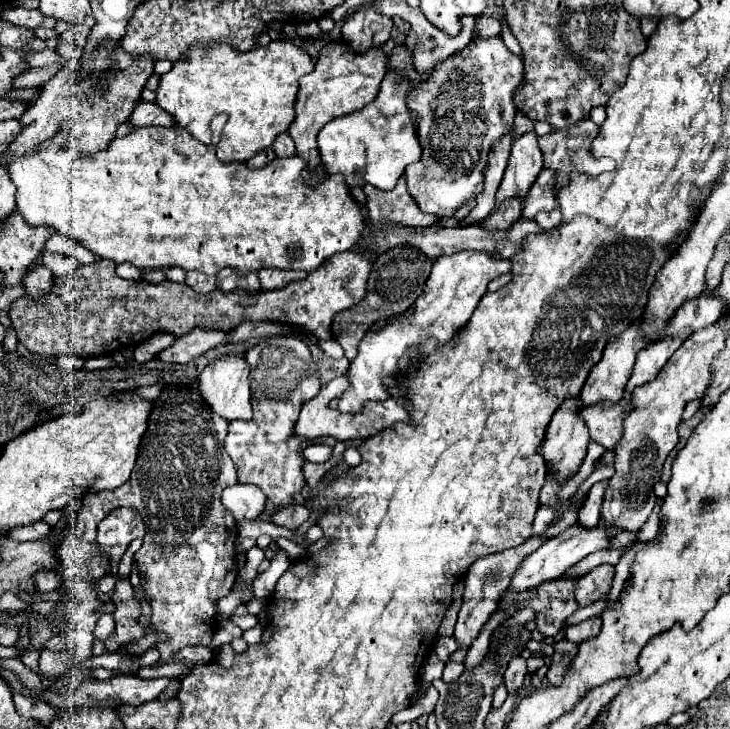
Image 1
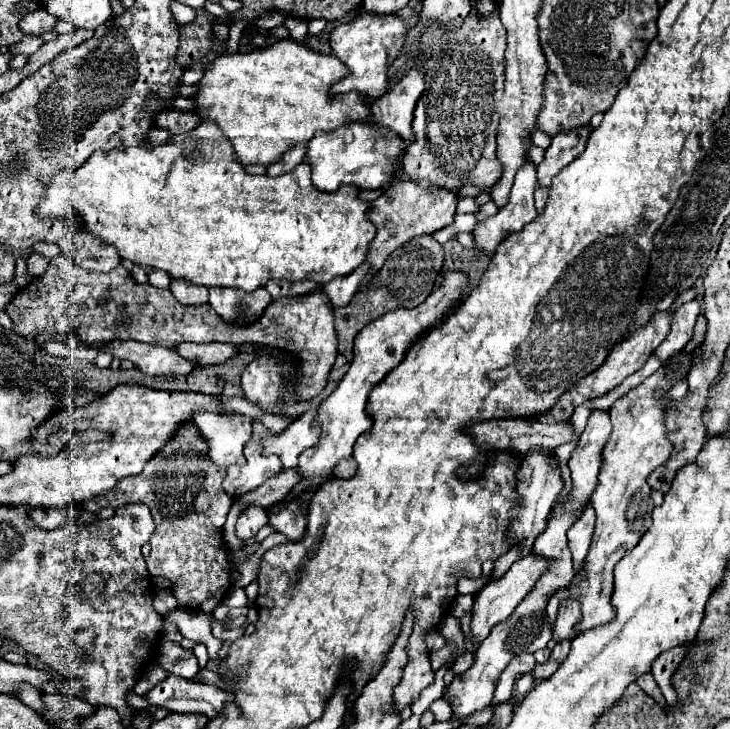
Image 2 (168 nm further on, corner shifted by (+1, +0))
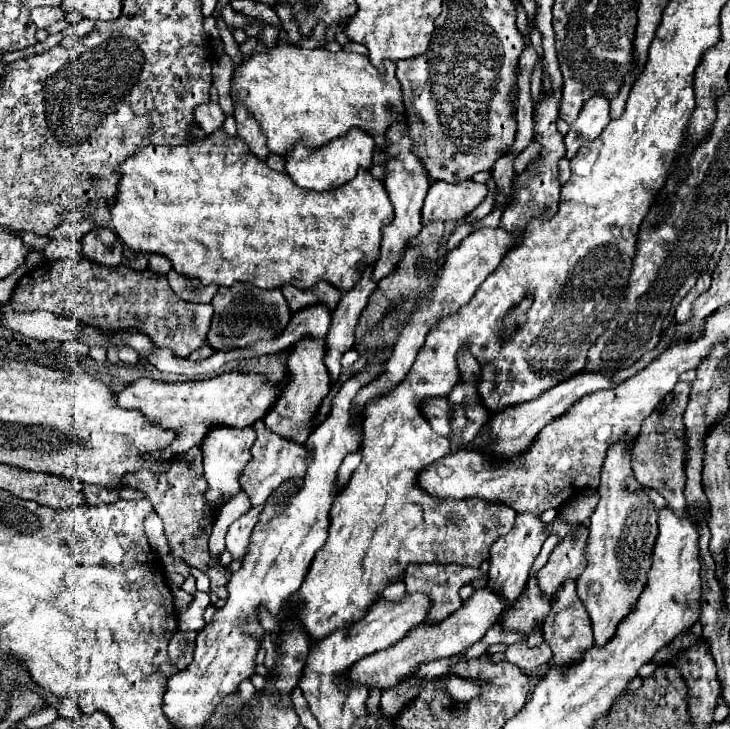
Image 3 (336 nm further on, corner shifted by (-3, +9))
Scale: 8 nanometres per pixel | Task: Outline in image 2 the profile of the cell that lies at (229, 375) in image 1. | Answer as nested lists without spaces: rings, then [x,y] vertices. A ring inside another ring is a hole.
[[[200,413],[194,417],[202,439],[206,439],[206,455],[218,469],[244,465],[244,445],[252,435],[252,421],[246,415]]]

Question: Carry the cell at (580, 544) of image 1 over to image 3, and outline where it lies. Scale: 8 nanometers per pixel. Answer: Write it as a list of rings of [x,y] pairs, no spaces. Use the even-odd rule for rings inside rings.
[[[488,586],[478,588],[460,606],[460,610],[452,612],[444,622],[440,622],[440,626],[418,626],[418,628],[414,628],[412,632],[408,632],[408,636],[404,636],[402,640],[398,640],[390,648],[380,650],[376,654],[370,654],[370,656],[362,658],[360,662],[356,662],[352,666],[352,670],[348,672],[348,676],[354,684],[364,684],[368,688],[378,686],[380,690],[386,690],[390,686],[396,686],[404,676],[412,674],[412,670],[416,670],[422,662],[448,658],[452,654],[468,650],[472,644],[480,642],[484,638],[484,634],[488,632],[488,628],[498,622],[504,608],[506,608],[506,602],[504,602],[502,594],[496,592],[496,588],[488,588]]]

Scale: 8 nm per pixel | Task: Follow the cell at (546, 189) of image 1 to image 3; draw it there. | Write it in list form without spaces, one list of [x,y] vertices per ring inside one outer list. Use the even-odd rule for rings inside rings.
[[[590,98],[588,102],[584,102],[580,116],[570,124],[568,134],[564,136],[564,146],[566,146],[566,156],[564,158],[574,158],[574,154],[590,144],[594,138],[598,138],[598,134],[604,130],[604,126],[608,126],[610,122],[610,110],[608,110],[610,102],[606,98]]]

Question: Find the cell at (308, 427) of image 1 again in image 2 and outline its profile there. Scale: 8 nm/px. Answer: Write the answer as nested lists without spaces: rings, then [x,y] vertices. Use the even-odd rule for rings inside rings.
[[[316,409],[304,413],[280,435],[276,433],[272,439],[266,439],[262,443],[262,455],[276,455],[282,461],[282,469],[294,469],[298,465],[300,453],[312,447],[312,443],[318,439],[318,431],[312,427],[314,417]]]

